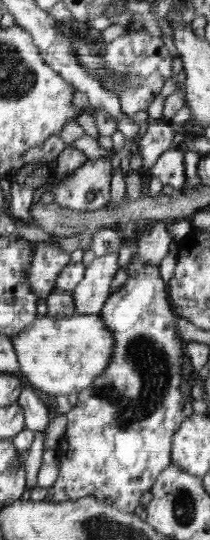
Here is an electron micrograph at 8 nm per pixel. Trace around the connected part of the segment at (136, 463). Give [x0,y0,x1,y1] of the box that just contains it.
[45,258,193,514]

